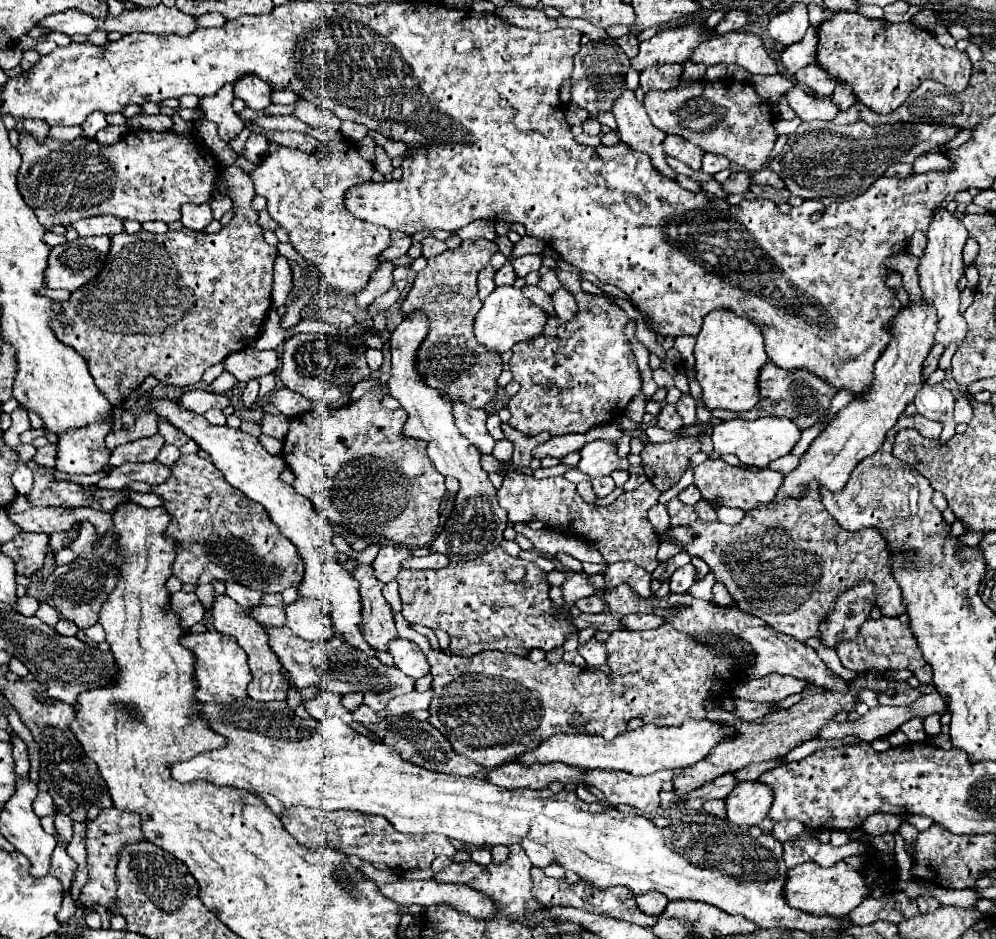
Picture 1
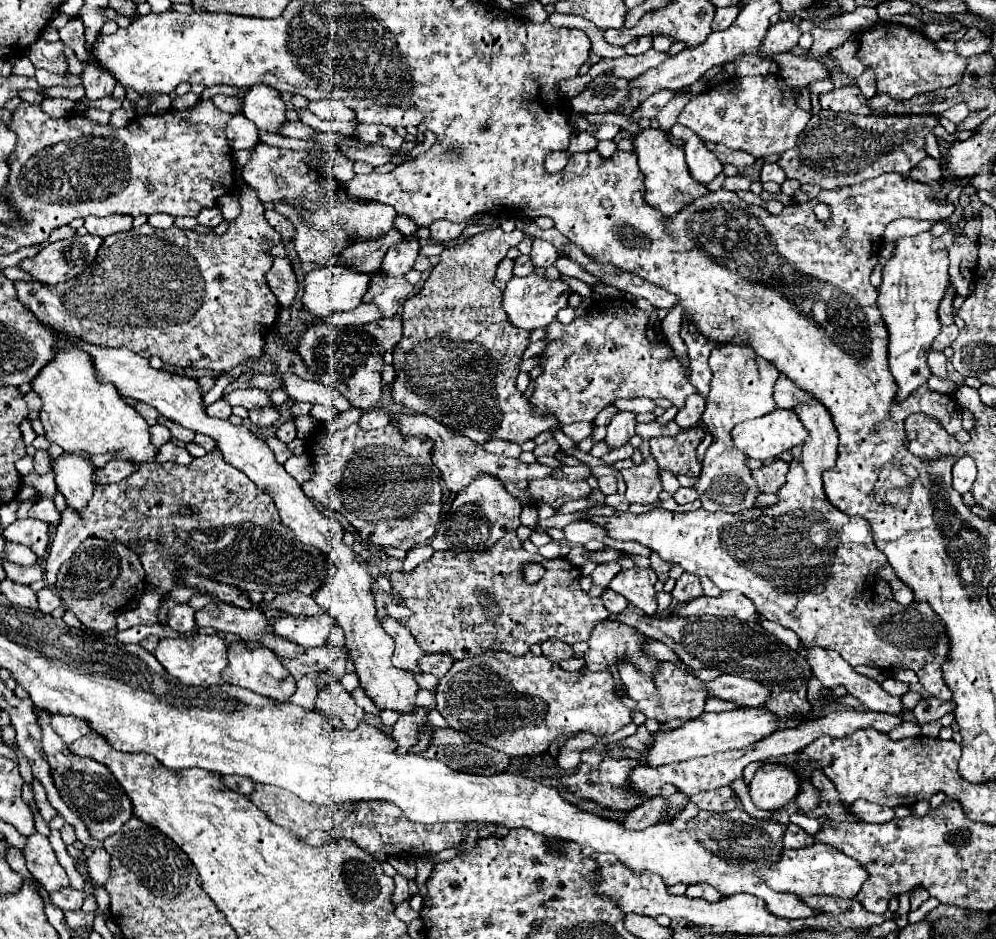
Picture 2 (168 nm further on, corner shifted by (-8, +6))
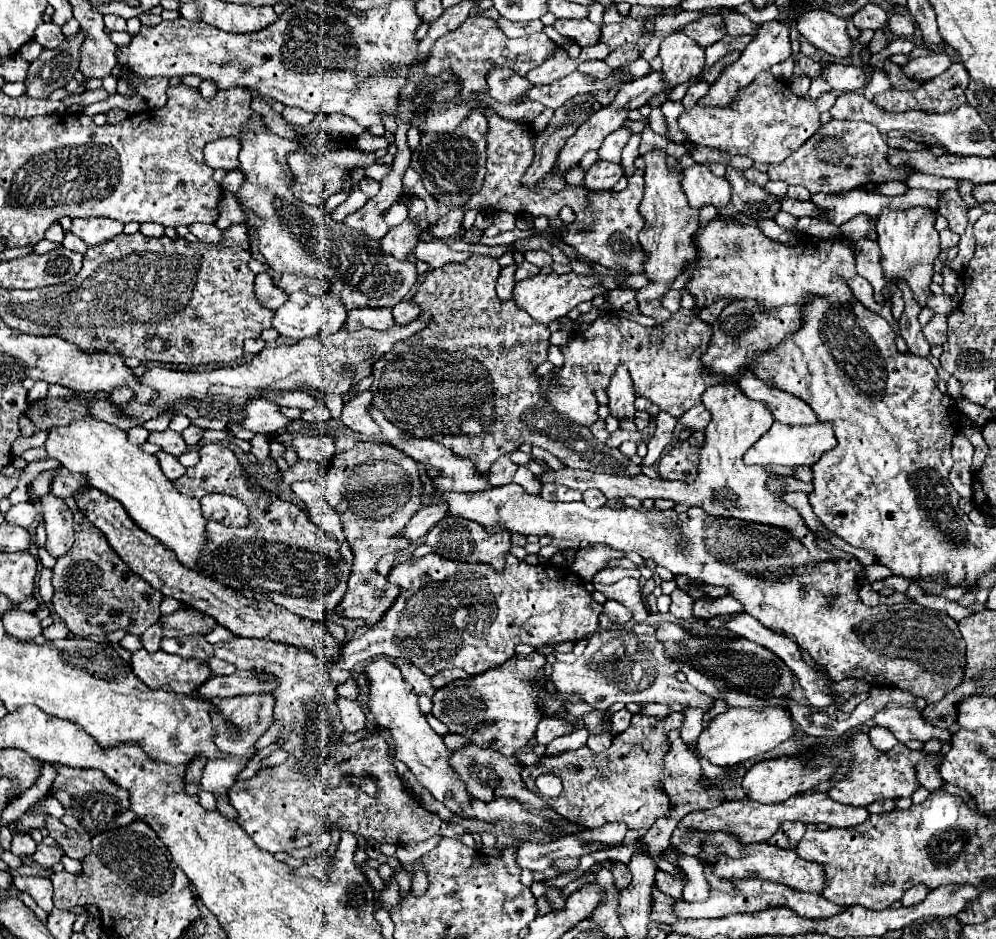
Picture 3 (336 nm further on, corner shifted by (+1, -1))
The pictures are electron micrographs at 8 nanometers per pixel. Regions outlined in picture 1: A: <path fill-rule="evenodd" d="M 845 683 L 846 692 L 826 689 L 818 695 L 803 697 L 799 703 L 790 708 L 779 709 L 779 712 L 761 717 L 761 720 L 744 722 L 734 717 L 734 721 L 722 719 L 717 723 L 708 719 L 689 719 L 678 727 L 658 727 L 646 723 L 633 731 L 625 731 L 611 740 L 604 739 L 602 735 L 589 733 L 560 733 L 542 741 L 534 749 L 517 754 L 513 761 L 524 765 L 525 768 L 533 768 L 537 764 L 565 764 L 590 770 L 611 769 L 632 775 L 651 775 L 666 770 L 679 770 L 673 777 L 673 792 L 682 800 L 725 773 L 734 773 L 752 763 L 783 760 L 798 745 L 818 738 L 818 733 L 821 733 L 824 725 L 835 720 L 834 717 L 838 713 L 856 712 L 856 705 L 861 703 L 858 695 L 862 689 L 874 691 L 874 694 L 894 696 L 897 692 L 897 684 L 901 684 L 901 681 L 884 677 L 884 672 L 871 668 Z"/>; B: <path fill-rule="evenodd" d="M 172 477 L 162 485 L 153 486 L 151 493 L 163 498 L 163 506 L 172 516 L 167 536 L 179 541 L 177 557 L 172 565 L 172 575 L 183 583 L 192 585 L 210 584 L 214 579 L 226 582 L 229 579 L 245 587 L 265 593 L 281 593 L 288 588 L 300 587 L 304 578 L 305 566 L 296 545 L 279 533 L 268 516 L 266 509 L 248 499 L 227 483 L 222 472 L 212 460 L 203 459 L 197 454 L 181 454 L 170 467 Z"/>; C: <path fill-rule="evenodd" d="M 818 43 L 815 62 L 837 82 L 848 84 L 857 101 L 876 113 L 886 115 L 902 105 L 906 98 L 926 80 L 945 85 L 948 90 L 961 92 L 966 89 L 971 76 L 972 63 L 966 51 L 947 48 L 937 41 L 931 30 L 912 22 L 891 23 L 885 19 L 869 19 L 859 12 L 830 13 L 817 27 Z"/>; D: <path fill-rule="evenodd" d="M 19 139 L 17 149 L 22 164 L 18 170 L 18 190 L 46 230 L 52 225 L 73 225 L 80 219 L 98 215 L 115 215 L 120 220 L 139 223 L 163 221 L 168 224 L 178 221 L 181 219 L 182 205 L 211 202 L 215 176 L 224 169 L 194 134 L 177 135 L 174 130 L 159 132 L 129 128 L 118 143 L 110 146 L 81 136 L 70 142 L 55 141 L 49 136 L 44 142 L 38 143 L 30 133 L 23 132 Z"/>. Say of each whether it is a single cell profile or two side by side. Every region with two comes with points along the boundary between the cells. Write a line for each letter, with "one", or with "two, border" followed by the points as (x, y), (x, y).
A: two, border (719, 723), (727, 726), (731, 733), (722, 738), (694, 764), (678, 769)
B: one
C: one
D: one

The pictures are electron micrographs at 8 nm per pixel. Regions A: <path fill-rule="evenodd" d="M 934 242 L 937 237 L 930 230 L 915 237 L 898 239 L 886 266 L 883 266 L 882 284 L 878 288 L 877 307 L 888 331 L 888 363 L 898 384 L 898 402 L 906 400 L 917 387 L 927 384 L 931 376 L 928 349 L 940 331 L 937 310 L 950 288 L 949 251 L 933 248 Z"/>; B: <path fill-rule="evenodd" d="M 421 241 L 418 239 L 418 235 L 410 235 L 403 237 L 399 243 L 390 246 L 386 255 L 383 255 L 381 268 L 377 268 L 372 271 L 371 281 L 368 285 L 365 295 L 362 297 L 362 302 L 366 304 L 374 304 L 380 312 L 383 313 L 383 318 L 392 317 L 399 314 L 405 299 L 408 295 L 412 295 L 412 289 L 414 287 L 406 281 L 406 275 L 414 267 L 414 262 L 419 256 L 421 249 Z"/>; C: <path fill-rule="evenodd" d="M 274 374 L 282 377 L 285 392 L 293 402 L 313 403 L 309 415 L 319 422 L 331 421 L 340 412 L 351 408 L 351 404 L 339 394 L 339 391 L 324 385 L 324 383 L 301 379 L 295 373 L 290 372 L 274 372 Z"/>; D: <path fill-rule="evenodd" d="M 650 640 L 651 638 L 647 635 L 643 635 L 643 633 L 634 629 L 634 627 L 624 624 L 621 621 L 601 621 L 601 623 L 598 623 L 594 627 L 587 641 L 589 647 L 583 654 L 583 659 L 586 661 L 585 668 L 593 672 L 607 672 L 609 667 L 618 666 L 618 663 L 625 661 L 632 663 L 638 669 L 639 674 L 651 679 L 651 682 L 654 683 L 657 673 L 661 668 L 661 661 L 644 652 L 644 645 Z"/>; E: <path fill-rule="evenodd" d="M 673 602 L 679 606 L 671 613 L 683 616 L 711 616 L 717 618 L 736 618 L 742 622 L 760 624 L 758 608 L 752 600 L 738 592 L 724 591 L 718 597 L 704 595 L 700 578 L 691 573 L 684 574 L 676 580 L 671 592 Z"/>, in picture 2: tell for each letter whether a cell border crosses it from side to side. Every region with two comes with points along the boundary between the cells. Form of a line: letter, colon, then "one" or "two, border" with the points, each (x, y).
A: one
B: two, border (381, 268), (383, 275), (403, 276)
C: two, border (313, 404), (331, 405), (340, 411)
D: one
E: two, border (704, 595), (699, 595), (691, 601), (679, 604)

